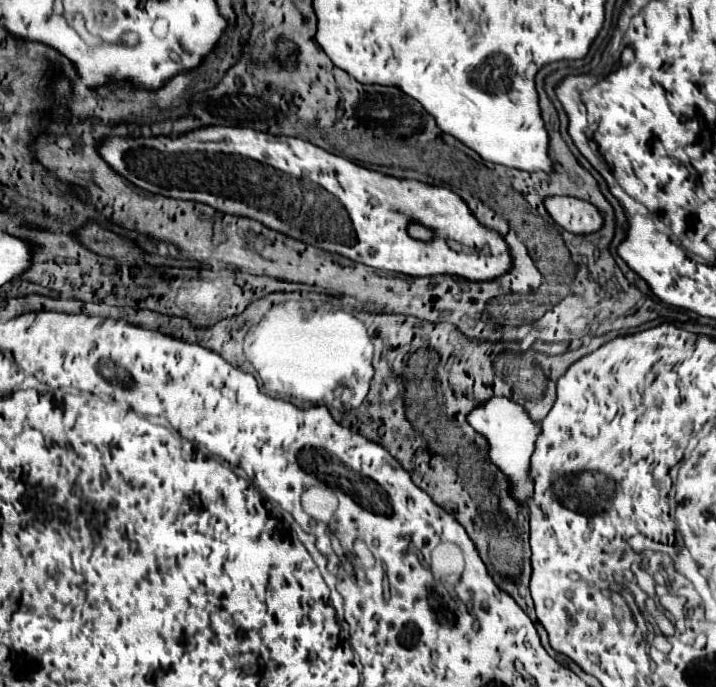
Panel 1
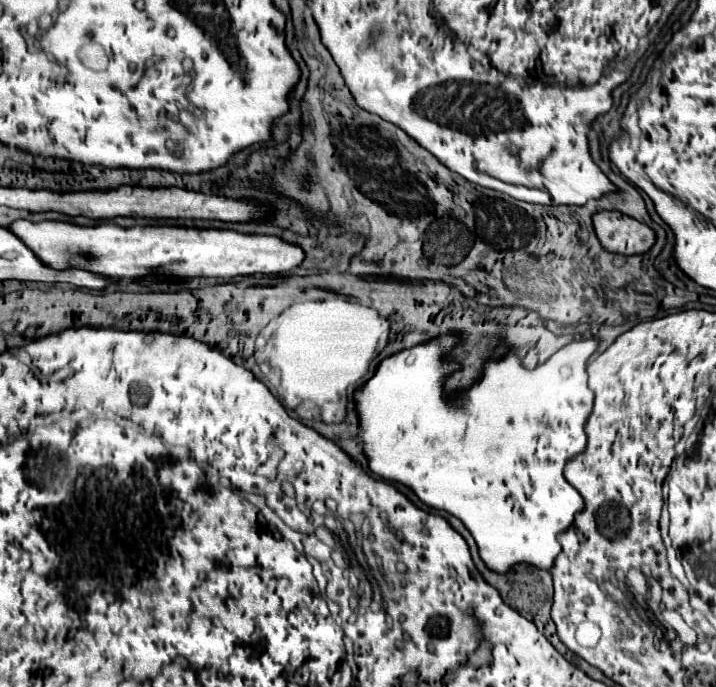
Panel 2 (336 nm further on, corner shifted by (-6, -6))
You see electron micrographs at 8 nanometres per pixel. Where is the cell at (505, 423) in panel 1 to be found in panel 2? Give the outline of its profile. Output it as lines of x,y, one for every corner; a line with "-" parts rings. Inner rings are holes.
450,331
446,335
440,335
440,337
434,337
434,339
426,341
422,345
410,347
410,349
402,349
402,351
398,351
398,353
382,359
378,363
378,367
376,367
374,377
368,383
364,383
360,389
356,389
354,403
356,403
358,427
360,427
360,445
362,445
362,451
366,455
366,459
368,459
368,467
370,467
372,473
376,473
378,477
382,477
386,481
404,483
428,507
442,509
442,511
458,517
466,525
466,529
472,533
472,537
474,537
474,541
478,545
478,551
480,551
482,561
492,571
504,575
514,565
520,565
520,563
534,565
538,569
550,571
552,565
554,565
556,555
562,551
562,547
558,543
558,535
564,533
574,523
574,515
584,509
582,495
564,479
564,465
566,465
566,461
562,461
562,459
572,459
572,457
580,455
580,451
584,451
584,447
588,443
588,437
586,437
586,431
584,431
584,423
588,421
588,415
592,413
592,399
594,399
594,395
592,395
592,389
588,387
586,363
596,353
596,349
600,345
600,339
598,337
590,337
590,339
582,339
582,341
576,341
576,343
568,343
566,347
562,347
560,351
556,351
548,361
544,361
536,369
526,369
520,363
520,357
518,357
516,351
508,351
504,357
494,357
492,355
492,357
488,357
482,363
482,375
480,375
480,379
476,383
472,383
464,391
454,391
452,395
446,395
446,391
444,391
446,389
446,379
450,375
462,371
460,363
454,357
454,349
460,343
462,343
462,333

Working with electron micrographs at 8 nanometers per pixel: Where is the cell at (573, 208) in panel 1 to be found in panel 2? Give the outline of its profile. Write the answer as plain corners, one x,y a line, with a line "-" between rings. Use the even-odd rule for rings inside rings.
600,211
594,215
596,235
610,253
620,255
644,255
652,249
656,241
656,233
620,211

